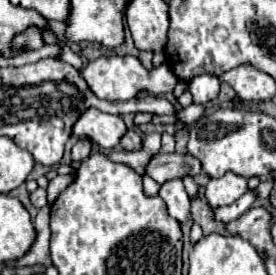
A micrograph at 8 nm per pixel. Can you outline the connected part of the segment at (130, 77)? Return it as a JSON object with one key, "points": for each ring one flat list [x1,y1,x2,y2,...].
{"points":[[109,56,109,58,97,58,89,62,81,70,81,78,85,78,91,92,101,100,129,100,141,90,149,90,151,94,159,96,165,92,171,92,177,84,177,76,169,66,157,66,153,70,145,70,141,62,135,56]]}

